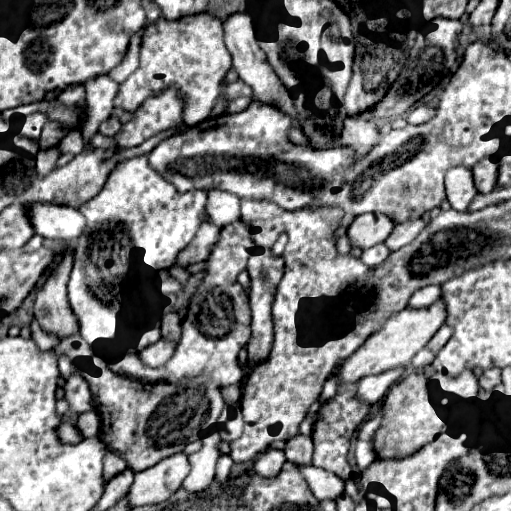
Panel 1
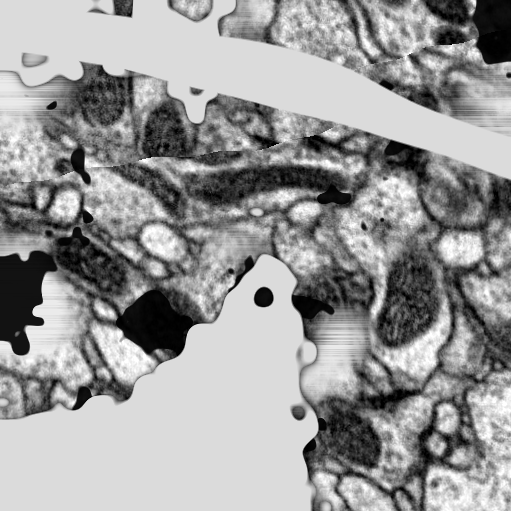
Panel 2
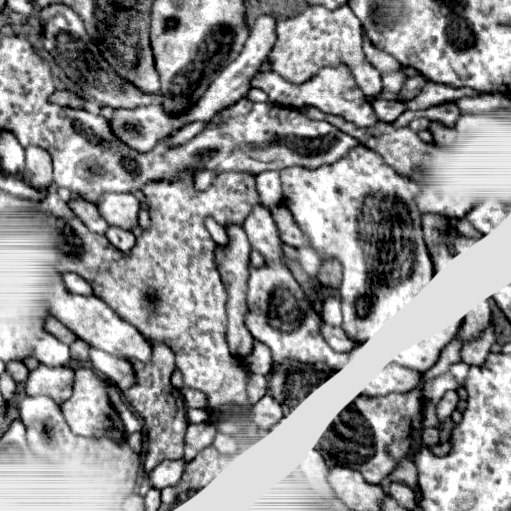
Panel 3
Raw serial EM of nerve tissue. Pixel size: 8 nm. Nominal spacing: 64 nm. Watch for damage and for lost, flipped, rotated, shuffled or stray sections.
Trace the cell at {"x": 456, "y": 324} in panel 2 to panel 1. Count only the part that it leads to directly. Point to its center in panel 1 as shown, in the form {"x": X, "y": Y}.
{"x": 51, "y": 310}

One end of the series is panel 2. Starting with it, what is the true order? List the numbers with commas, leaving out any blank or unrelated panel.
2, 1, 3

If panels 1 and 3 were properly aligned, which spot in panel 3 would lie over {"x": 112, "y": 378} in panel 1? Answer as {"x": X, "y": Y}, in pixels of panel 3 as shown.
{"x": 409, "y": 392}

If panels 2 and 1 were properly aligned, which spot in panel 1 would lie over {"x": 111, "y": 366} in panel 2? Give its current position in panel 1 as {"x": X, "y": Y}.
{"x": 415, "y": 350}

